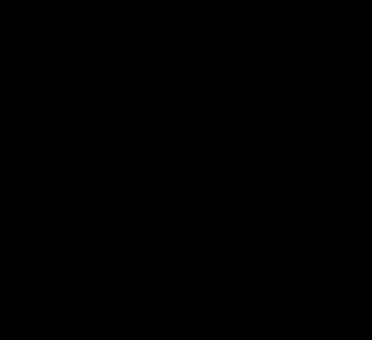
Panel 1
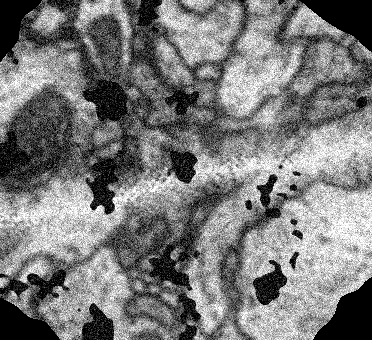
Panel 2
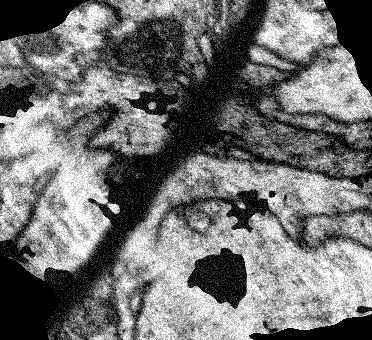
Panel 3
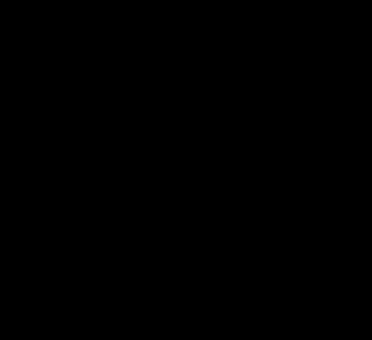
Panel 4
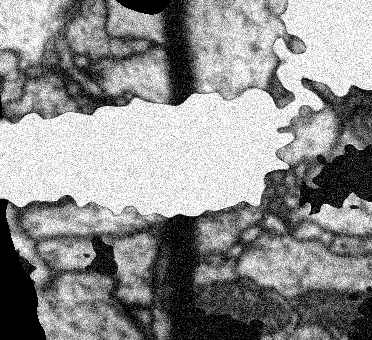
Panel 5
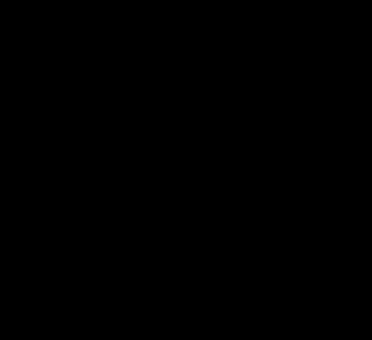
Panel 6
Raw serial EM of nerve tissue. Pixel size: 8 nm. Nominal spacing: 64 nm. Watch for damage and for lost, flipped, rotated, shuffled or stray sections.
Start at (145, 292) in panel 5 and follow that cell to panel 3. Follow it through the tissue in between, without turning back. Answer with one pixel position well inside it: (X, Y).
(275, 23)

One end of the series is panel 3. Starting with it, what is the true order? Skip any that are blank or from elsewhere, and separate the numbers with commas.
3, 2, 5

